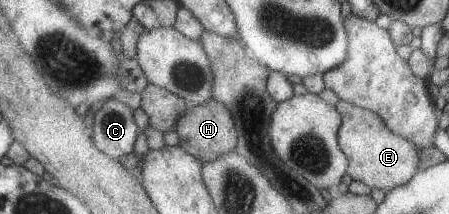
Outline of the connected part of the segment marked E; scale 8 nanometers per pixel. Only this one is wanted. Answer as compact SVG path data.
M346 100L334 104L340 113L341 123L337 132L337 143L346 155L346 174L351 180L363 182L368 188L378 188L384 192L406 184L418 169L418 148L409 140L404 140L383 123L383 120L370 110L360 108Z

